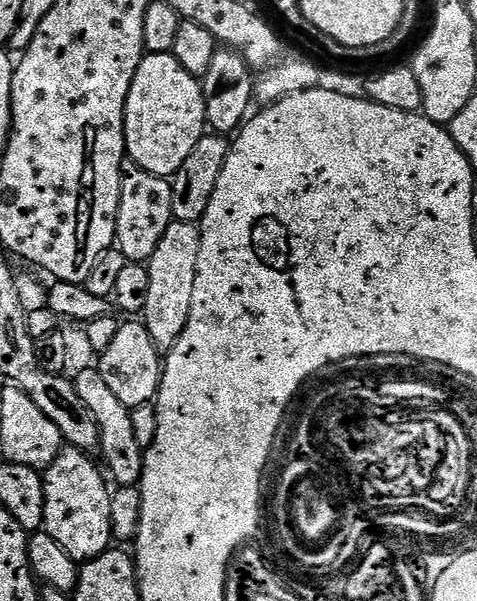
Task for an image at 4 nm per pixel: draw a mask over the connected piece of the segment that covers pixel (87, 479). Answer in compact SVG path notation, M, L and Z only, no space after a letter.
M61 449L58 457L43 471L44 509L43 533L49 534L78 564L105 554L113 545L112 496L110 482L101 467L91 462L83 450Z

